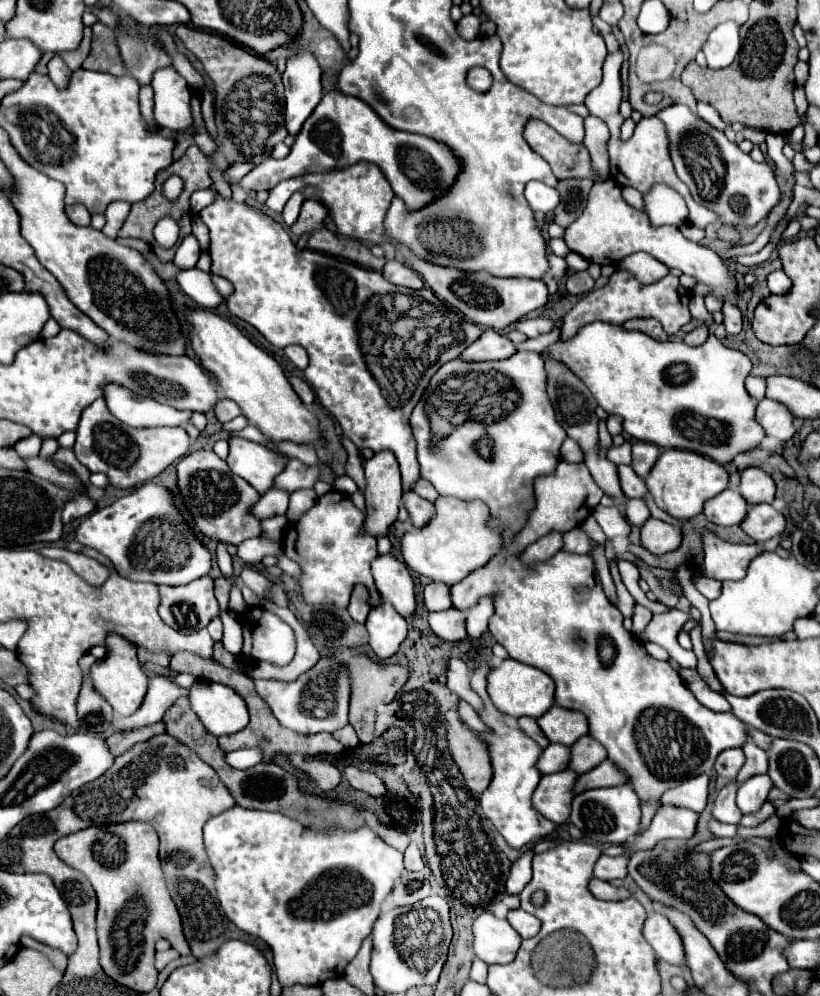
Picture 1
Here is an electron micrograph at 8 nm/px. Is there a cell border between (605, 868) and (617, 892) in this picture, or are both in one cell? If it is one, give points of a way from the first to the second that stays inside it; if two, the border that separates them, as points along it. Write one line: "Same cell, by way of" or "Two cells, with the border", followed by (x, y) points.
Two cells, with the border (594, 877), (600, 878), (604, 881), (609, 881)

